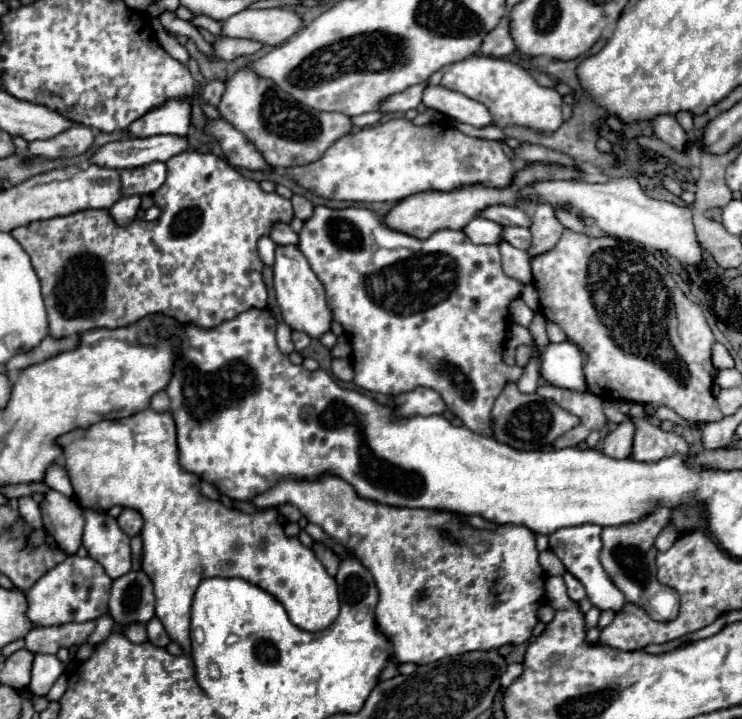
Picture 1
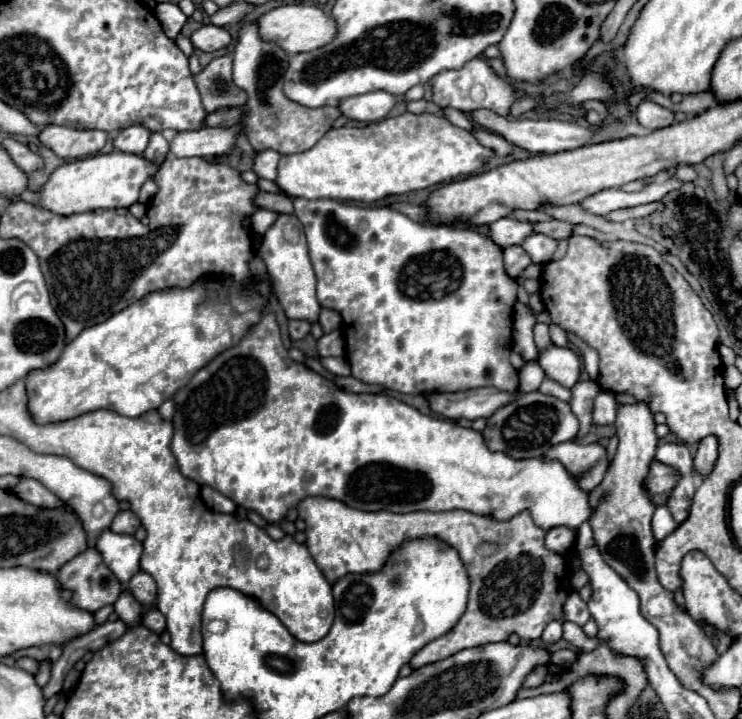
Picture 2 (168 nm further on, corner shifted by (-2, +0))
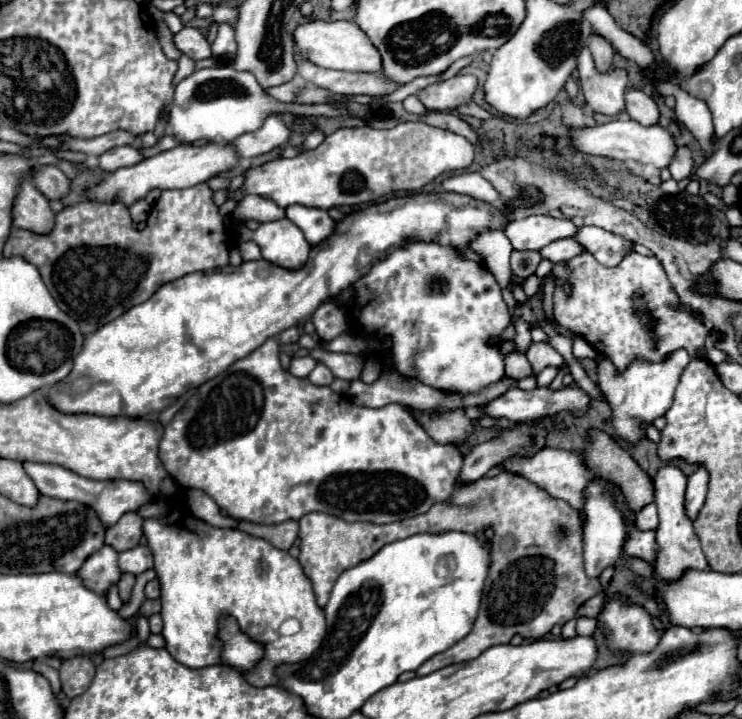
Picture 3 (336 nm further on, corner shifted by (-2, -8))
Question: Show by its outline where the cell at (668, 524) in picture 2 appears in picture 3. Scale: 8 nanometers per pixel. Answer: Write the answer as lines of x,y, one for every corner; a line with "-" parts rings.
654,502
636,514
636,526
640,530
656,530
658,528
658,512
656,512

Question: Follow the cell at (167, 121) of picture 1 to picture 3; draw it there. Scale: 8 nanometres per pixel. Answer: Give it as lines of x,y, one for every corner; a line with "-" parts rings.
120,146
120,148
112,148
108,152
104,152
100,158
98,158
98,168
104,170
106,174
110,172
116,172
118,168
124,168
124,166
134,166
142,160
138,148
132,148
132,146

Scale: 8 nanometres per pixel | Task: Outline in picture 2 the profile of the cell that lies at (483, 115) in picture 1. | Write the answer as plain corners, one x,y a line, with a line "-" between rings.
486,108
468,112
468,114
474,120
474,124
478,124
480,128
484,128
488,132
494,132
494,134
500,134
508,142
512,142
514,146
524,148
524,150
528,150
532,154
538,154
538,152
556,154
556,152
564,152
564,150
574,150
574,148
590,144
590,140
592,140
590,130
586,130
586,128
582,128
578,124
572,124
572,122
560,122
560,120
552,120
552,118
540,118
540,120
530,120
530,118
516,120
516,118
512,118
512,120
508,120
508,118
498,116
496,112
486,110

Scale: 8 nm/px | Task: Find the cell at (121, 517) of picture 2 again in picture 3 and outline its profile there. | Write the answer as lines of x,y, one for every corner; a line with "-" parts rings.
126,512
114,526
106,530
106,544
116,548
118,552
138,546
142,538
142,522
144,518
140,514

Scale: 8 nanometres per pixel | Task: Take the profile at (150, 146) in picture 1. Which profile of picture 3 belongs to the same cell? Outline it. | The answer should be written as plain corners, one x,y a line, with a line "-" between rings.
270,116
258,132
242,134
232,144
236,146
238,156
254,158
254,156
266,154
266,152
286,144
290,140
290,136
292,136
290,126
284,120
280,120
280,116

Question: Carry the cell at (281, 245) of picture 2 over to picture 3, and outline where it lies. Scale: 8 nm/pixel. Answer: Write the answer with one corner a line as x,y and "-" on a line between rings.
288,218
260,224
256,230
240,226
236,232
236,240
256,242
262,250
264,260
290,270
304,266
310,252
310,244
306,242
302,230

